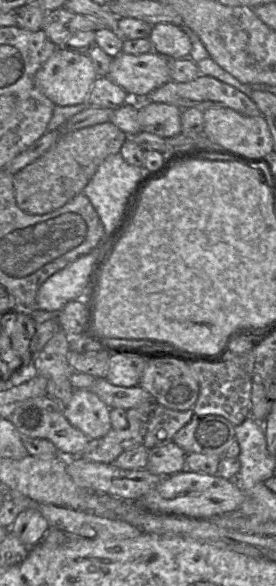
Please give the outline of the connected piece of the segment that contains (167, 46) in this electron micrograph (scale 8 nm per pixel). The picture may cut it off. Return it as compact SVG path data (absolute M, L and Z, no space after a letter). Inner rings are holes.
M160 23L153 26L149 40L153 51L168 59L189 58L192 43L185 32L174 24Z

